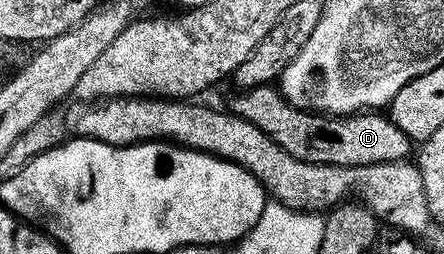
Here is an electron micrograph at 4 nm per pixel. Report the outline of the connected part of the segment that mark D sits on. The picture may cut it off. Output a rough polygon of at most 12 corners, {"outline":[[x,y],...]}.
{"outline":[[274,85],[239,90],[230,113],[289,156],[334,166],[412,157],[383,112],[332,116]]}

